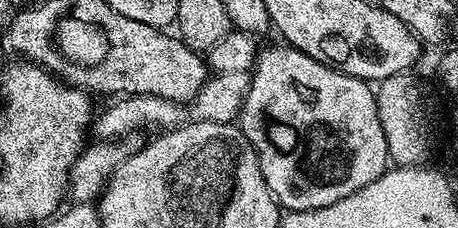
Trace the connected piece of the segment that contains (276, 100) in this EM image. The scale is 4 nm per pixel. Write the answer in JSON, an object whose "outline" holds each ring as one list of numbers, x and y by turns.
{"outline":[[287,45,280,47,280,49,268,49,265,52,263,50,260,54,257,54,252,84,244,98,244,104,238,116,238,126,243,131,244,136,252,142,252,147,255,149,260,162,262,175,266,177,266,185,270,189,272,196,275,197,276,202,280,204,285,212,322,209,326,205,334,205,338,201,342,201,342,197,350,197,350,193,370,185,370,181,374,181,389,170,390,156,386,145,386,133,382,131,382,121,378,115,376,92,365,80,355,79,352,75,346,74,345,71,338,71,327,63,314,61,297,47]]}

